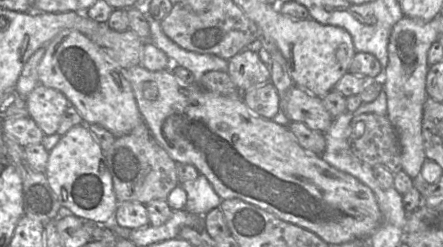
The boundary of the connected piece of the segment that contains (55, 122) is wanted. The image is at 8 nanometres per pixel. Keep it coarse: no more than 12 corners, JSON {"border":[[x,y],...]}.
{"border":[[38,84],[25,98],[29,117],[48,136],[70,105]]}

